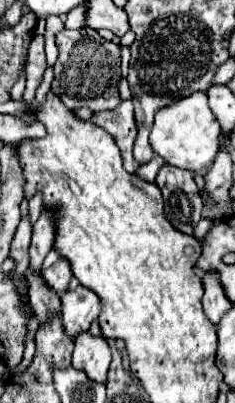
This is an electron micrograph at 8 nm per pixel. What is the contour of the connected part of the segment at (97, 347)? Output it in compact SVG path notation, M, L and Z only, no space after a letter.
M89 330L83 334L77 334L73 368L87 372L87 376L95 382L105 382L109 362L111 362L111 352L103 336L93 336Z

